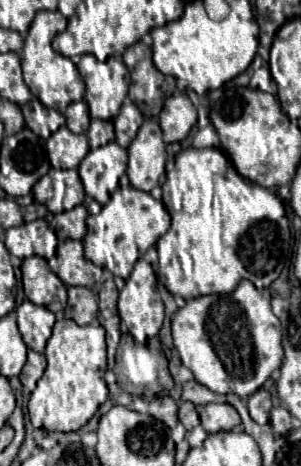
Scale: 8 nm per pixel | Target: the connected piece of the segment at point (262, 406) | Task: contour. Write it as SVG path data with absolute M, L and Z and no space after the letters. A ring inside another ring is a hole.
M260 388L256 390L250 400L248 400L248 410L250 410L250 416L254 422L258 424L268 424L268 418L270 418L270 410L272 410L272 400L270 400L270 392Z

